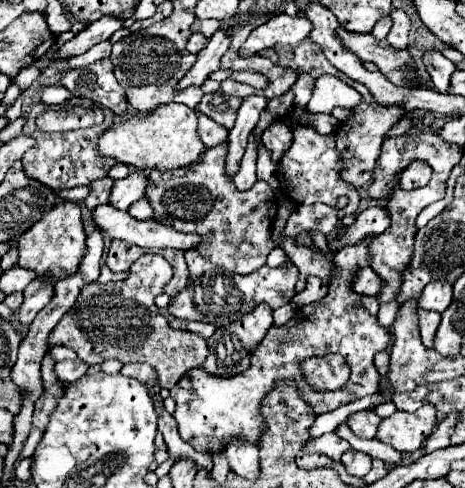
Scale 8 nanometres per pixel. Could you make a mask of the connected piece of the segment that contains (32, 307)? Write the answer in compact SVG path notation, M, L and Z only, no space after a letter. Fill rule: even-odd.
M37 278L33 280L27 290L23 290L25 294L25 300L21 304L21 308L17 310L17 320L21 326L29 326L37 312L41 308L47 306L47 302L51 300L51 294L53 294L53 286L47 286L47 282L43 282L43 278Z

